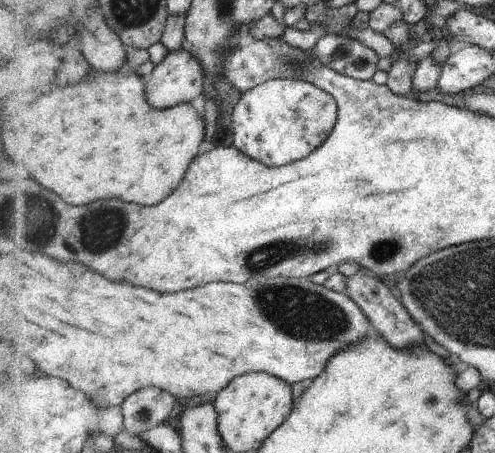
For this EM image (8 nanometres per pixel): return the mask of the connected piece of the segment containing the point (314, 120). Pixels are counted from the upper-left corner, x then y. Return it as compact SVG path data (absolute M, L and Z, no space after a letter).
M291 78L273 80L258 86L256 90L247 90L246 96L240 100L238 108L232 114L234 122L232 143L238 146L238 150L248 154L250 158L258 158L258 162L264 162L266 166L286 166L290 162L306 158L328 140L337 126L338 113L339 108L334 96L329 91L314 86L312 82Z

